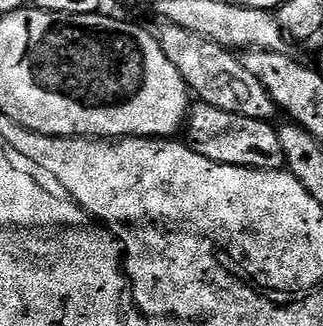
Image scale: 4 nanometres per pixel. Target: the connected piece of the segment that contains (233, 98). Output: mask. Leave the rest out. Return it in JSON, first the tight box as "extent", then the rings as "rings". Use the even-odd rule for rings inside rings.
{"extent":[157,23,277,120],"rings":[[[163,23],[160,28],[157,38],[165,57],[173,61],[173,66],[177,73],[181,73],[188,92],[198,102],[225,109],[225,113],[237,113],[237,117],[274,120],[277,108],[273,97],[269,97],[265,85],[261,85],[261,81],[257,81],[257,77],[253,77],[253,73],[245,69],[242,58],[236,52],[228,51],[226,47],[205,37],[197,37],[197,33],[189,33],[189,29],[181,29],[172,23]]]}

